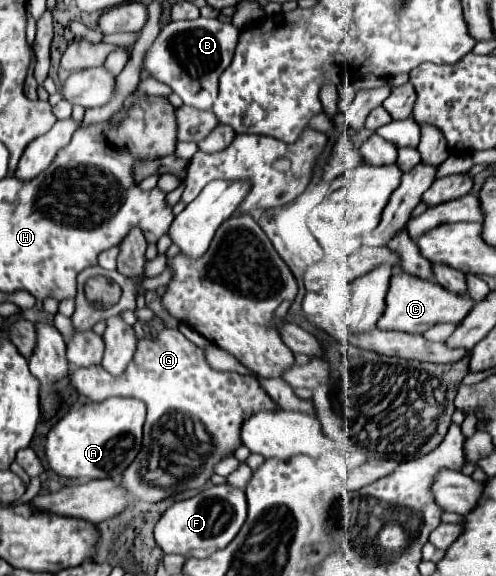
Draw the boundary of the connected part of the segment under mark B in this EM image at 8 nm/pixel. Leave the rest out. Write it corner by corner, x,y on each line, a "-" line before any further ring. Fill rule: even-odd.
198,17
194,21
170,21
164,25
144,55
144,71
156,81
168,85
184,105
194,109
212,109
218,97
218,79
230,65
238,45
240,31
230,23

